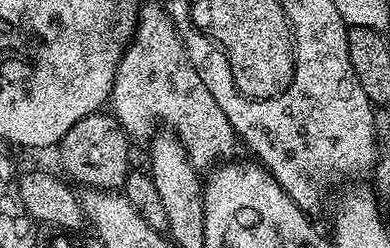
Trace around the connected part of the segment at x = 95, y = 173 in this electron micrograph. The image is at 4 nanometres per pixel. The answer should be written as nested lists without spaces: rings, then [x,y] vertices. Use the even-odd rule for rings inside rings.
[[[106,112],[89,114],[84,116],[62,138],[56,147],[58,158],[66,169],[67,179],[79,182],[79,187],[92,190],[121,191],[126,184],[126,177],[130,174],[132,163],[130,163],[131,139],[128,137],[122,125],[113,116]]]

